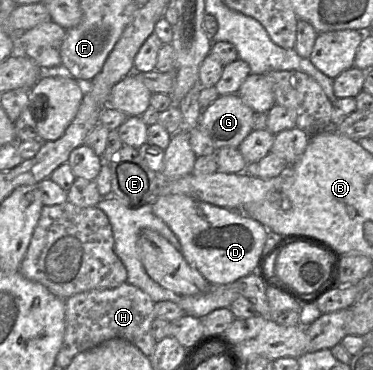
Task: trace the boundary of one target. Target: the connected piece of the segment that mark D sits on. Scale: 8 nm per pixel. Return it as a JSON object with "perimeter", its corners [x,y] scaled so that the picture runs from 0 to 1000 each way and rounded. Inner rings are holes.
{"perimeter":[[[485,524],[421,532],[408,549],[408,565],[480,646],[496,703],[566,770],[625,765],[651,746],[686,735],[689,703],[705,681],[718,627],[694,597],[641,570]]]}

